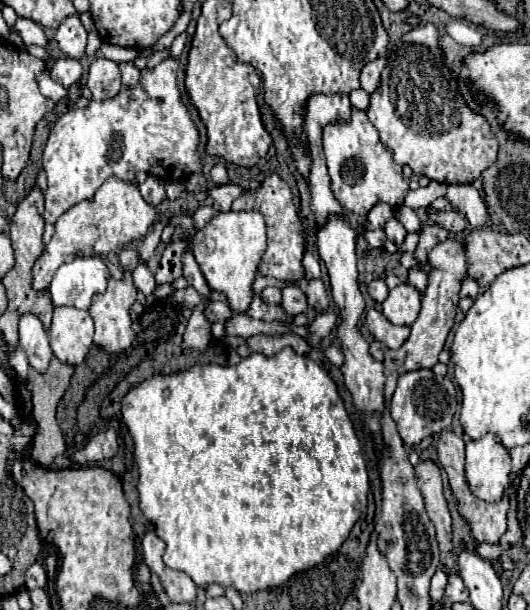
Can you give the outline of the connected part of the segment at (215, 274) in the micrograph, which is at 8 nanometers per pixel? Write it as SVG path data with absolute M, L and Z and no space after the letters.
M221 212L193 238L195 260L211 290L225 294L233 312L247 312L253 300L253 280L265 252L265 222L259 212Z

